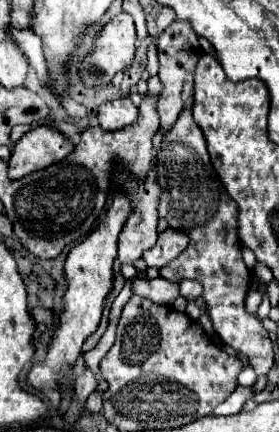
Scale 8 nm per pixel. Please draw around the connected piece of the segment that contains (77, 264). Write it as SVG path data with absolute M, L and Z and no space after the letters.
M115 192L113 202L109 210L105 212L105 218L91 232L91 236L87 236L83 242L71 248L65 260L63 270L65 270L67 290L63 294L63 310L59 312L59 326L55 328L49 340L47 358L27 372L27 384L31 384L33 388L39 388L55 408L59 408L59 402L61 402L59 382L69 374L71 364L81 354L83 342L97 330L101 322L101 316L105 310L105 298L113 288L113 260L117 258L117 236L123 224L127 222L129 212L133 212L129 196L125 192Z

